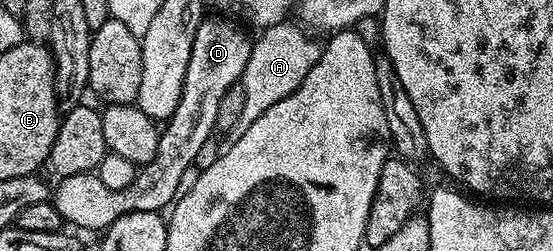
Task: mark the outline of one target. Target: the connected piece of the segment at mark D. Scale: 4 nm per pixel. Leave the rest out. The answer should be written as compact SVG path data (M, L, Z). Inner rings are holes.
M205 18L194 34L194 46L190 54L190 66L186 66L186 82L182 86L182 98L166 127L161 131L158 154L137 171L136 180L126 190L110 190L102 186L102 178L96 172L63 177L54 188L54 203L58 214L76 228L89 228L103 233L118 218L131 212L163 213L177 199L180 183L198 158L198 150L207 140L213 139L218 101L230 86L244 75L244 67L252 53L253 41L239 28L232 18Z

